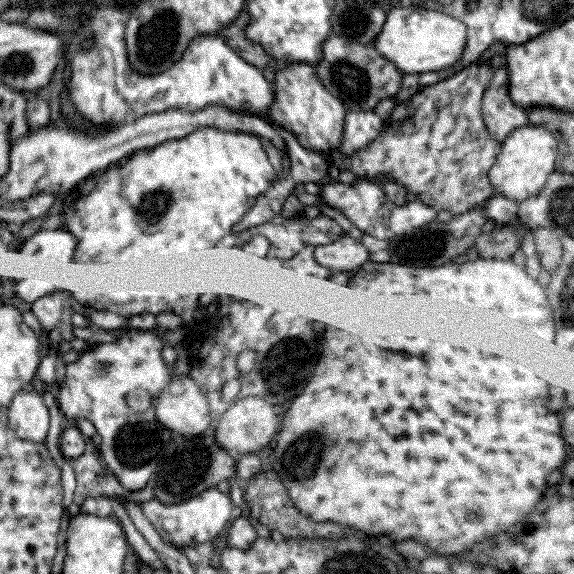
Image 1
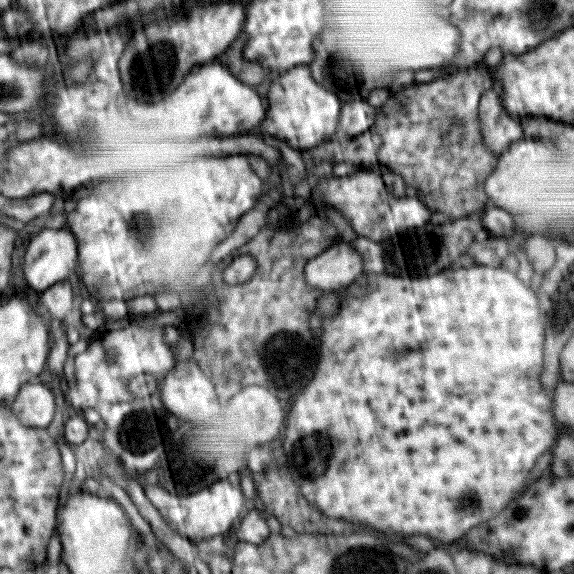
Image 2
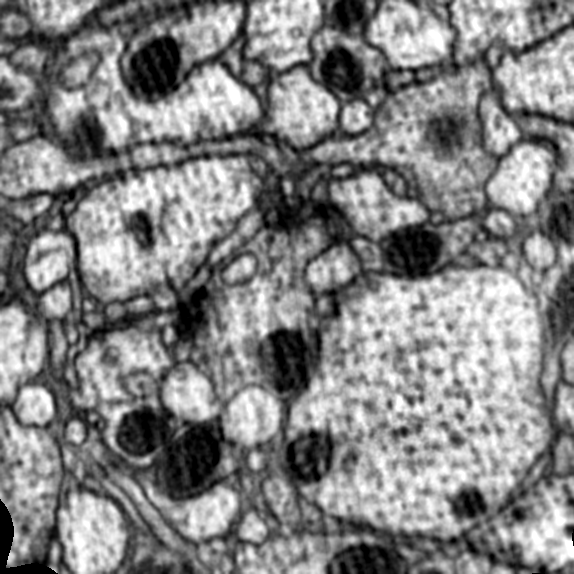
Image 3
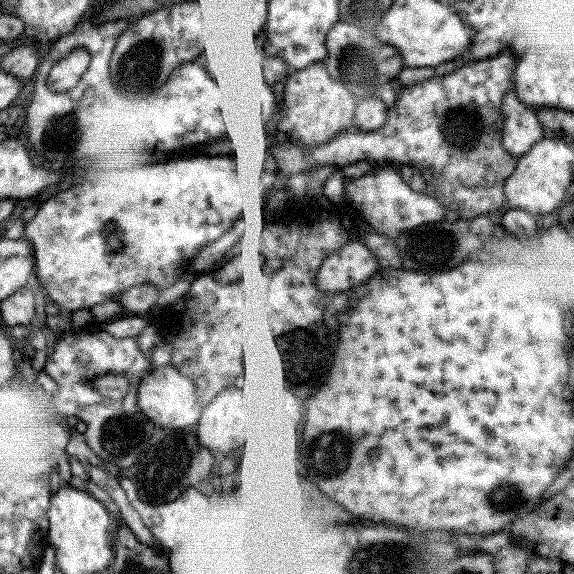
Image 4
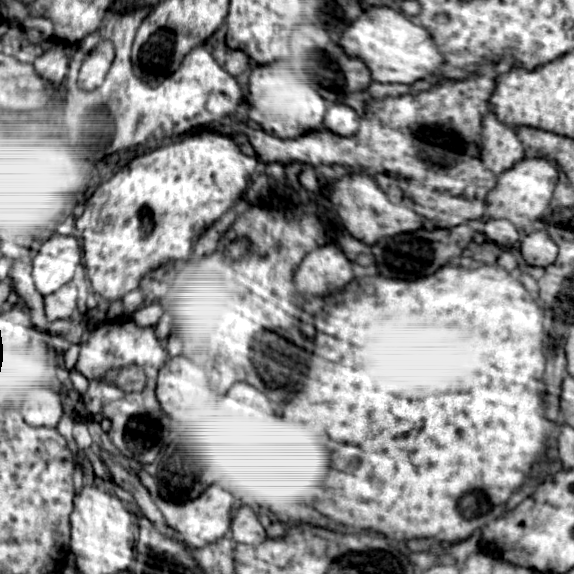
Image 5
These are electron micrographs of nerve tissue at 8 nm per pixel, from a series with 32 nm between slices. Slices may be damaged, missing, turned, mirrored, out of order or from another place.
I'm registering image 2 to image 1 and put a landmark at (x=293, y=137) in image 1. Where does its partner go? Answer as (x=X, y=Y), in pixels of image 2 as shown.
(x=284, y=143)

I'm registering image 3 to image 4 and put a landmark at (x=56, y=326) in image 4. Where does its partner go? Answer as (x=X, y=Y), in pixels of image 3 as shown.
(x=90, y=321)

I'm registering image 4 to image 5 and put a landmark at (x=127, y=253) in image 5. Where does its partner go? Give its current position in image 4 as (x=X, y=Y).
(x=88, y=267)

